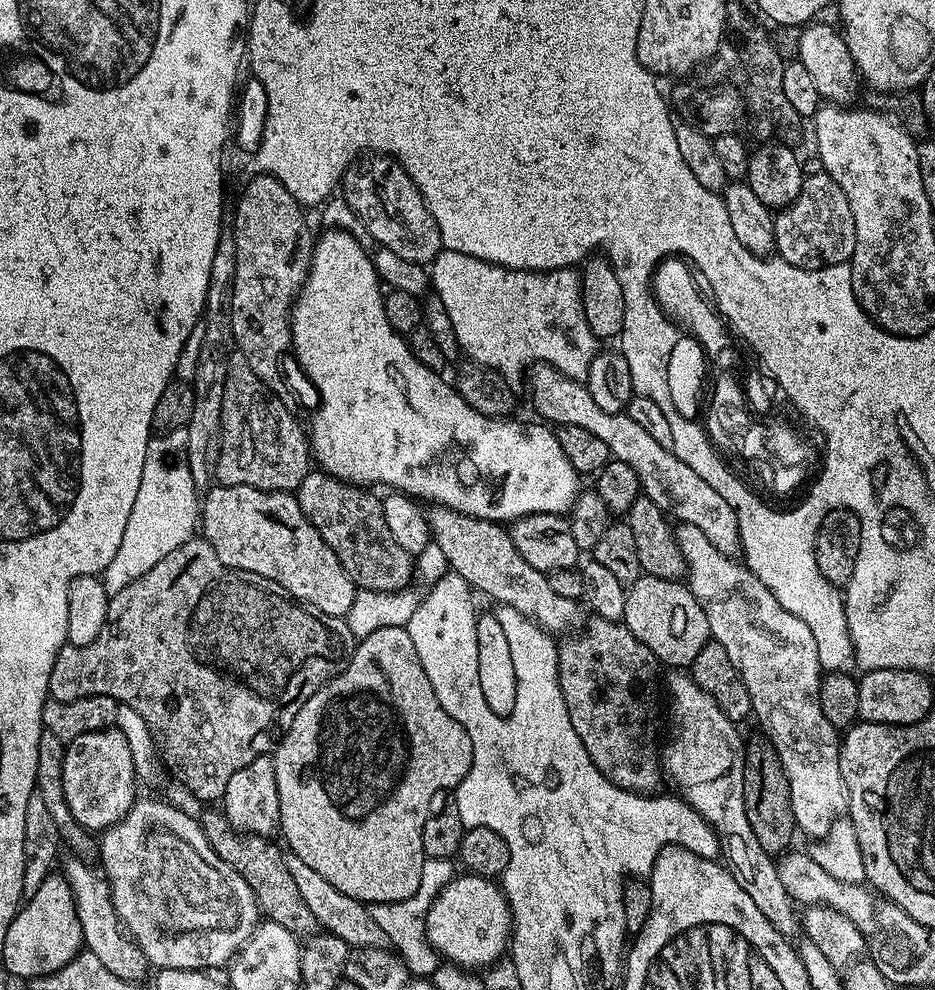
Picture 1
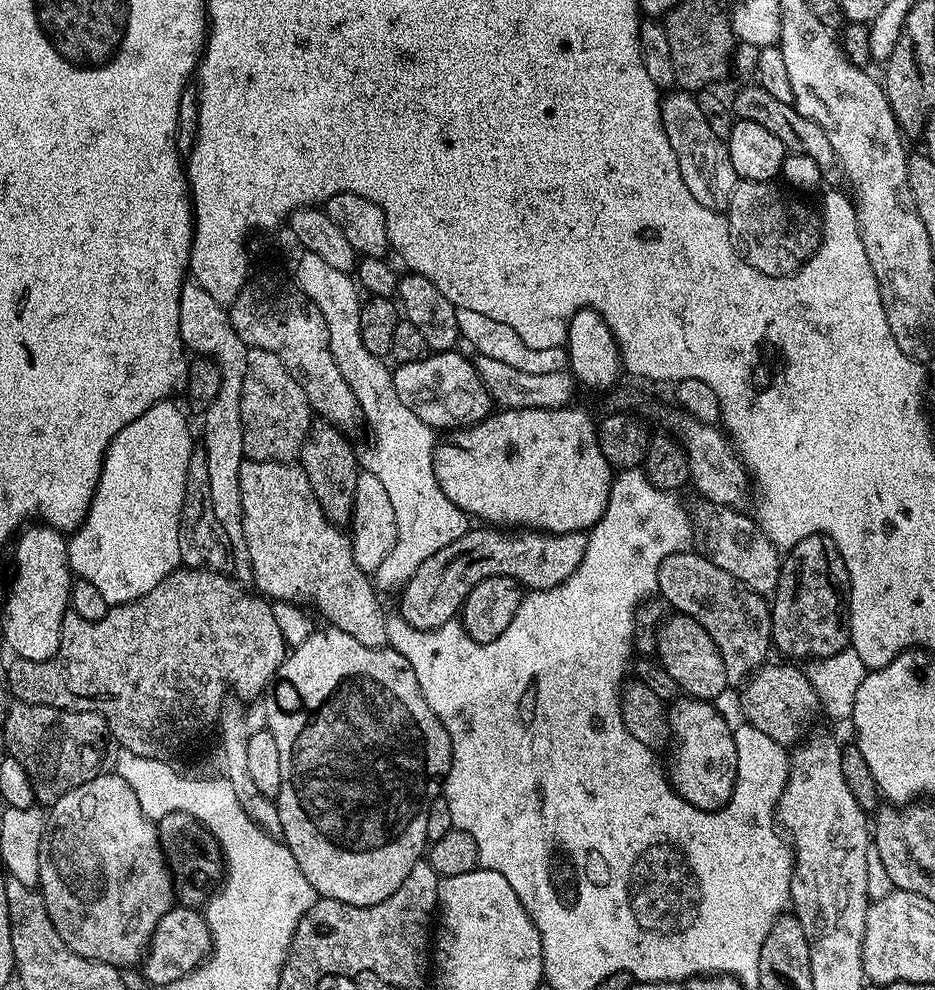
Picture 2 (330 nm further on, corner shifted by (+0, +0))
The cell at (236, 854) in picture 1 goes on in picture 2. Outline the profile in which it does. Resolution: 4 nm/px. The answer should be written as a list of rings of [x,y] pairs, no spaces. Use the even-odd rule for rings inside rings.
[[[175,812],[155,821],[160,848],[164,851],[164,861],[172,873],[174,896],[185,908],[199,909],[208,903],[209,896],[221,883],[224,871],[224,857],[220,855],[220,843],[208,833],[190,814]]]

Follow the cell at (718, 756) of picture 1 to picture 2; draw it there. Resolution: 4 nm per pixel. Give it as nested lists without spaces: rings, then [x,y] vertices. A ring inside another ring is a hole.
[[[680,698],[667,709],[670,748],[672,744],[672,757],[669,758],[668,764],[666,760],[668,782],[680,797],[692,804],[692,807],[701,808],[707,812],[713,812],[715,808],[723,808],[729,798],[732,797],[732,791],[736,785],[736,737],[734,728],[731,723],[728,725],[724,721],[723,714],[716,707],[715,703],[706,700]]]

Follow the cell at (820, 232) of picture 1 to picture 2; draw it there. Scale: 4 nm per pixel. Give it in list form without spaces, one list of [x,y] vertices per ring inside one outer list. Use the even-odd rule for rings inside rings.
[[[737,179],[726,215],[736,251],[750,267],[767,276],[790,276],[816,253],[822,216],[810,205],[779,192],[776,186],[772,182]]]

